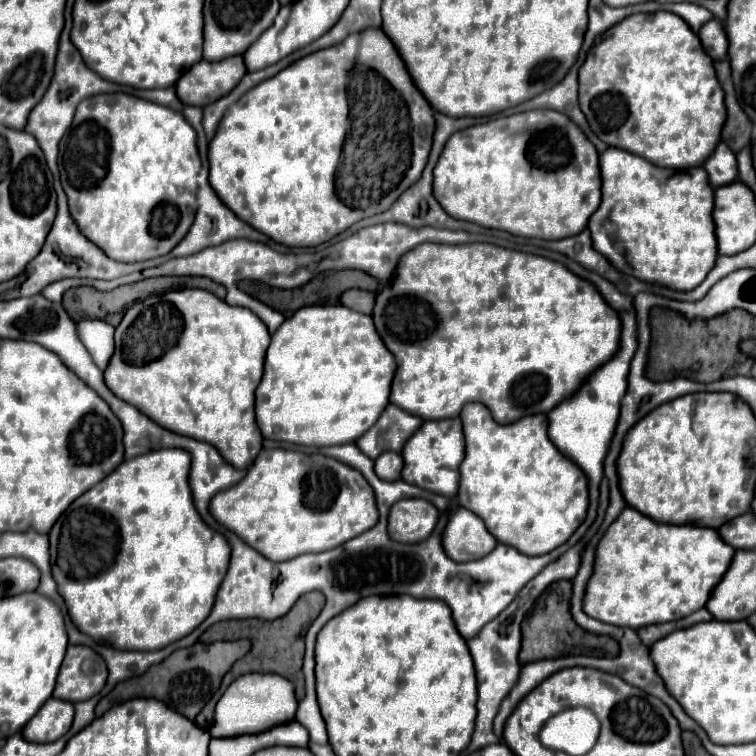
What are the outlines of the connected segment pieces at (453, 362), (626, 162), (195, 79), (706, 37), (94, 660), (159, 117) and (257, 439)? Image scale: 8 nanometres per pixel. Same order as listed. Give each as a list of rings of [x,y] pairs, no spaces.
[[[419,244],[419,248],[413,248],[399,260],[399,268],[395,268],[391,280],[383,290],[379,290],[375,298],[375,306],[371,312],[371,318],[375,322],[375,328],[383,340],[383,344],[389,348],[389,352],[395,356],[397,370],[391,382],[391,404],[411,412],[413,416],[419,416],[421,420],[443,420],[443,418],[455,418],[459,416],[461,408],[467,402],[481,402],[489,408],[493,420],[499,424],[511,424],[517,422],[523,416],[531,414],[547,414],[551,412],[559,402],[569,398],[577,388],[583,384],[583,380],[595,372],[599,366],[603,366],[619,348],[619,316],[613,312],[613,308],[607,306],[603,296],[595,290],[593,284],[579,280],[575,274],[571,274],[563,264],[553,262],[543,256],[523,254],[515,250],[505,250],[493,244]]]
[[[607,148],[599,154],[601,170],[601,204],[595,214],[589,218],[591,240],[599,254],[607,256],[619,272],[631,274],[637,280],[661,284],[665,288],[687,292],[697,288],[707,272],[717,260],[717,238],[715,224],[711,220],[713,212],[713,188],[709,186],[707,172],[703,168],[687,170],[667,170],[647,162],[641,156],[619,148]]]
[[[231,56],[219,62],[199,60],[175,84],[177,96],[187,106],[207,106],[239,84],[247,72],[241,56]]]
[[[709,20],[707,24],[701,26],[697,32],[699,40],[703,44],[703,50],[713,58],[713,60],[725,60],[727,58],[727,34],[721,22]]]
[[[69,646],[57,676],[53,698],[61,698],[71,704],[89,700],[101,692],[105,680],[107,666],[97,652],[87,646]]]
[[[123,92],[117,94],[97,94],[91,98],[85,98],[75,112],[75,120],[69,128],[69,132],[63,136],[61,140],[61,152],[59,152],[59,172],[61,172],[61,186],[67,194],[67,204],[69,204],[69,212],[71,218],[75,220],[77,228],[83,230],[91,242],[95,242],[107,256],[111,256],[111,260],[117,262],[141,262],[141,260],[149,260],[149,258],[157,258],[157,256],[165,256],[169,254],[187,234],[189,226],[193,224],[195,218],[195,198],[197,198],[197,174],[201,168],[199,162],[199,154],[197,154],[197,144],[195,144],[197,136],[195,130],[189,126],[189,122],[175,110],[155,104],[155,102],[147,102]]]
[[[171,290],[165,294],[149,296],[143,302],[135,302],[131,308],[127,308],[119,326],[115,328],[115,352],[111,356],[111,364],[103,372],[103,378],[107,380],[107,388],[111,388],[111,392],[115,392],[115,396],[119,396],[121,400],[127,400],[127,404],[139,408],[139,412],[143,412],[147,418],[151,418],[161,428],[167,428],[171,432],[179,432],[183,436],[191,436],[191,438],[211,444],[213,448],[217,448],[217,452],[227,462],[231,462],[233,468],[243,470],[243,468],[251,466],[251,462],[255,460],[255,456],[261,450],[261,432],[255,422],[253,398],[255,398],[255,388],[263,376],[263,362],[265,362],[265,352],[269,348],[269,342],[271,342],[271,336],[269,336],[267,328],[251,310],[247,310],[243,306],[229,306],[207,290]]]

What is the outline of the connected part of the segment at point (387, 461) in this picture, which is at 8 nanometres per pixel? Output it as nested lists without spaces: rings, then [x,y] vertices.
[[[385,452],[375,460],[375,474],[387,482],[399,480],[401,468],[403,468],[403,458],[397,452]]]

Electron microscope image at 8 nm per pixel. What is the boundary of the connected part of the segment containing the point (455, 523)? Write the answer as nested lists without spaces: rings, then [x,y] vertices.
[[[457,506],[451,512],[447,526],[443,530],[443,550],[455,562],[479,560],[495,548],[497,540],[487,532],[483,520],[469,512],[467,508]]]

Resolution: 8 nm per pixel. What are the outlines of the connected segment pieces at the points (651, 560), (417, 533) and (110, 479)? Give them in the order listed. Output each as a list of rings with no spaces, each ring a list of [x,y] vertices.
[[[625,508],[597,544],[583,612],[595,620],[633,630],[685,618],[705,606],[733,554],[735,550],[719,538],[717,530],[659,524],[633,508]]]
[[[407,498],[391,506],[387,532],[395,542],[417,544],[433,532],[437,520],[439,510],[431,502],[421,498]]]
[[[161,448],[153,450],[149,454],[125,460],[115,468],[107,478],[103,478],[97,486],[87,490],[83,496],[79,496],[55,522],[55,526],[49,532],[49,554],[51,554],[51,572],[57,582],[59,594],[63,596],[67,604],[67,612],[73,620],[73,624],[87,636],[91,636],[95,642],[107,644],[111,648],[123,648],[123,650],[159,650],[165,648],[167,644],[181,640],[183,636],[191,634],[211,612],[213,602],[215,602],[215,592],[227,572],[229,566],[229,548],[227,540],[219,536],[219,532],[213,532],[203,524],[199,518],[193,498],[191,498],[191,488],[189,488],[189,466],[191,458],[185,450],[179,448]]]

